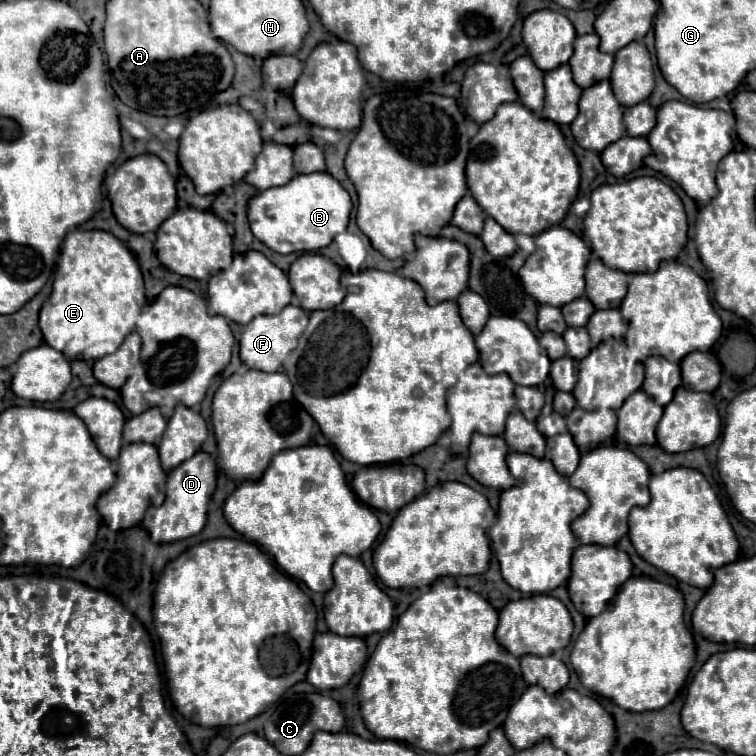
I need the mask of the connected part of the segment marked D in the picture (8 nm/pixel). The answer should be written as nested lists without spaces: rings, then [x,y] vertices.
[[[205,451],[195,453],[191,459],[175,467],[167,477],[167,497],[163,505],[157,507],[141,523],[141,526],[151,535],[151,541],[173,543],[173,541],[197,535],[207,521],[207,505],[215,491],[215,479],[217,479],[217,465],[213,457]]]

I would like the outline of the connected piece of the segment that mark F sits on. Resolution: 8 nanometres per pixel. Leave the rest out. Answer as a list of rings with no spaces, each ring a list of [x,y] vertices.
[[[287,305],[279,315],[257,315],[249,325],[243,326],[239,339],[241,361],[257,371],[279,371],[281,363],[291,355],[299,343],[299,335],[305,331],[309,313],[297,305]]]

